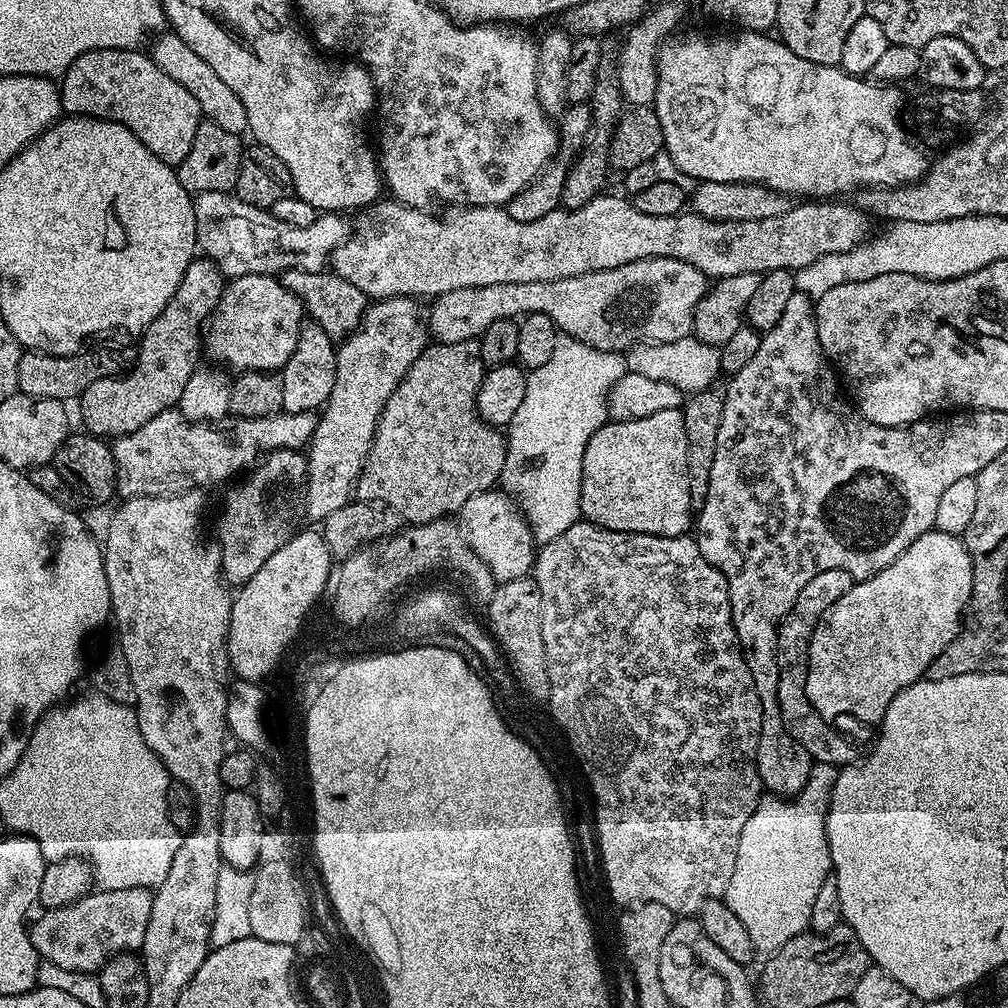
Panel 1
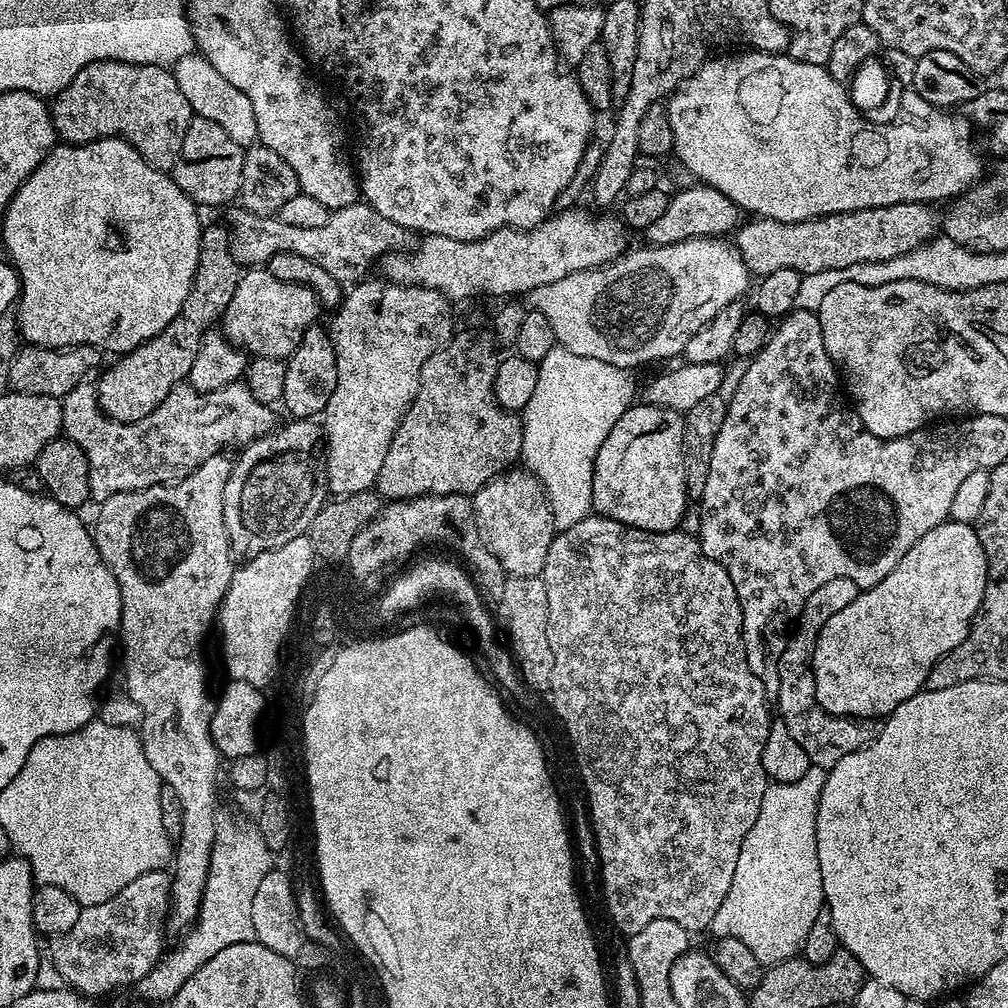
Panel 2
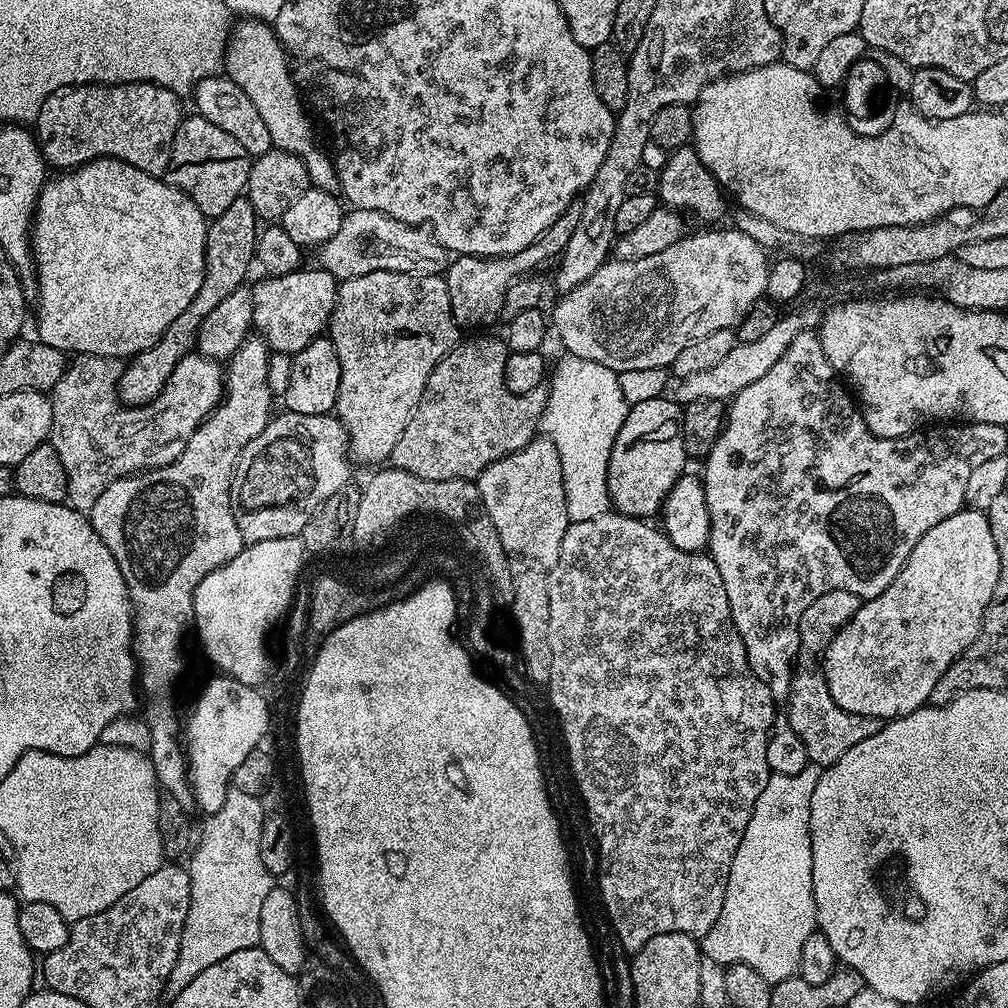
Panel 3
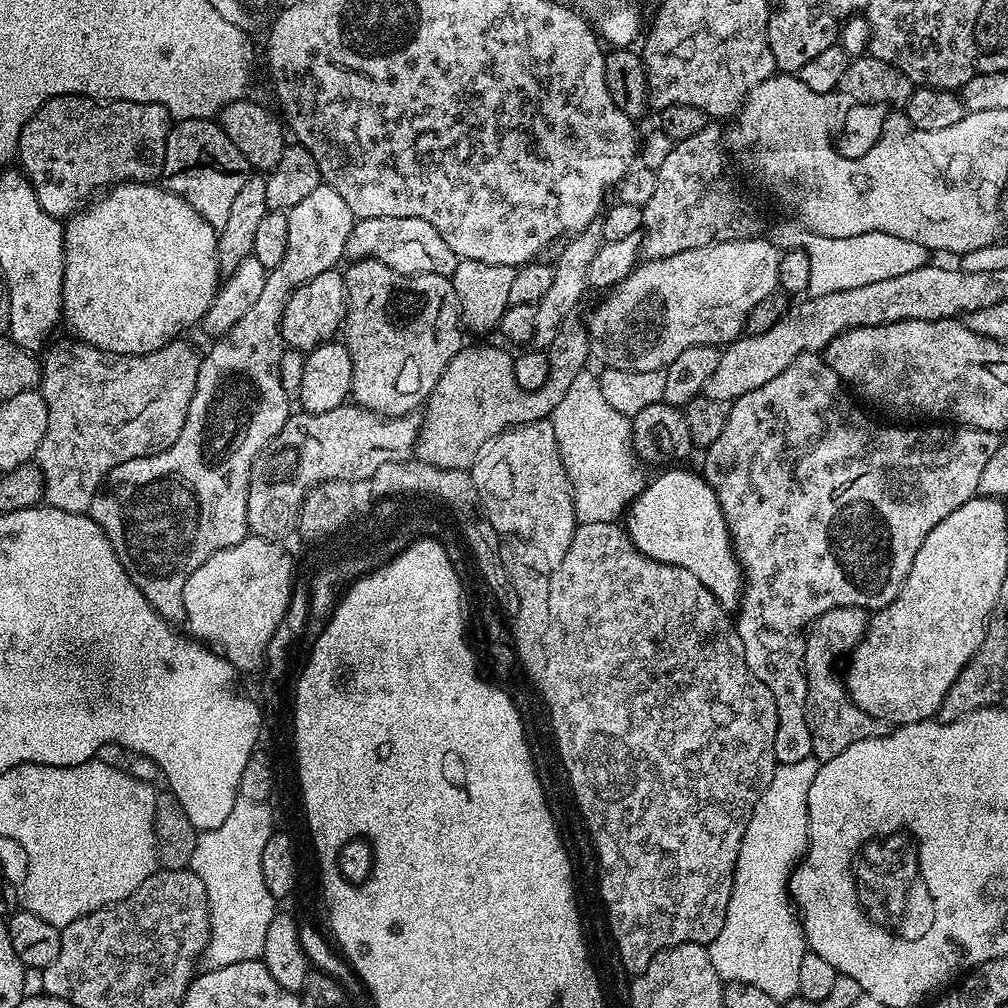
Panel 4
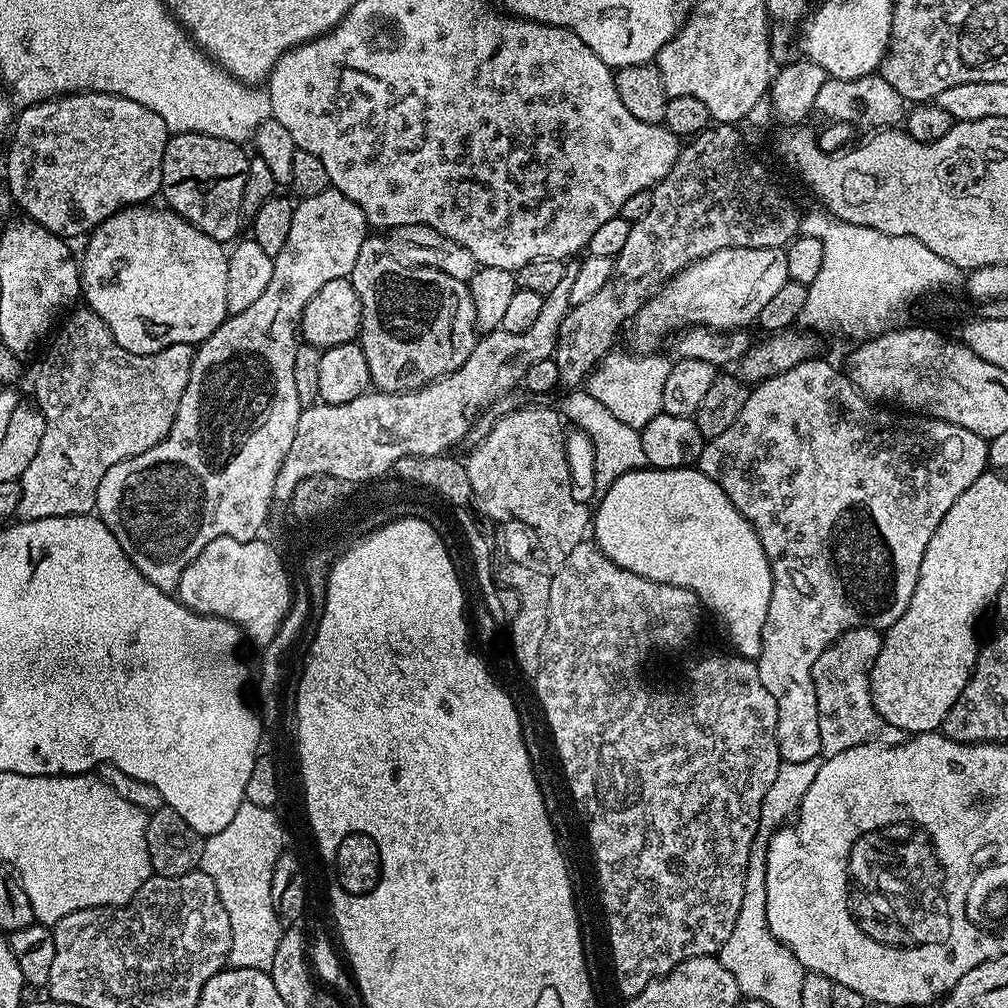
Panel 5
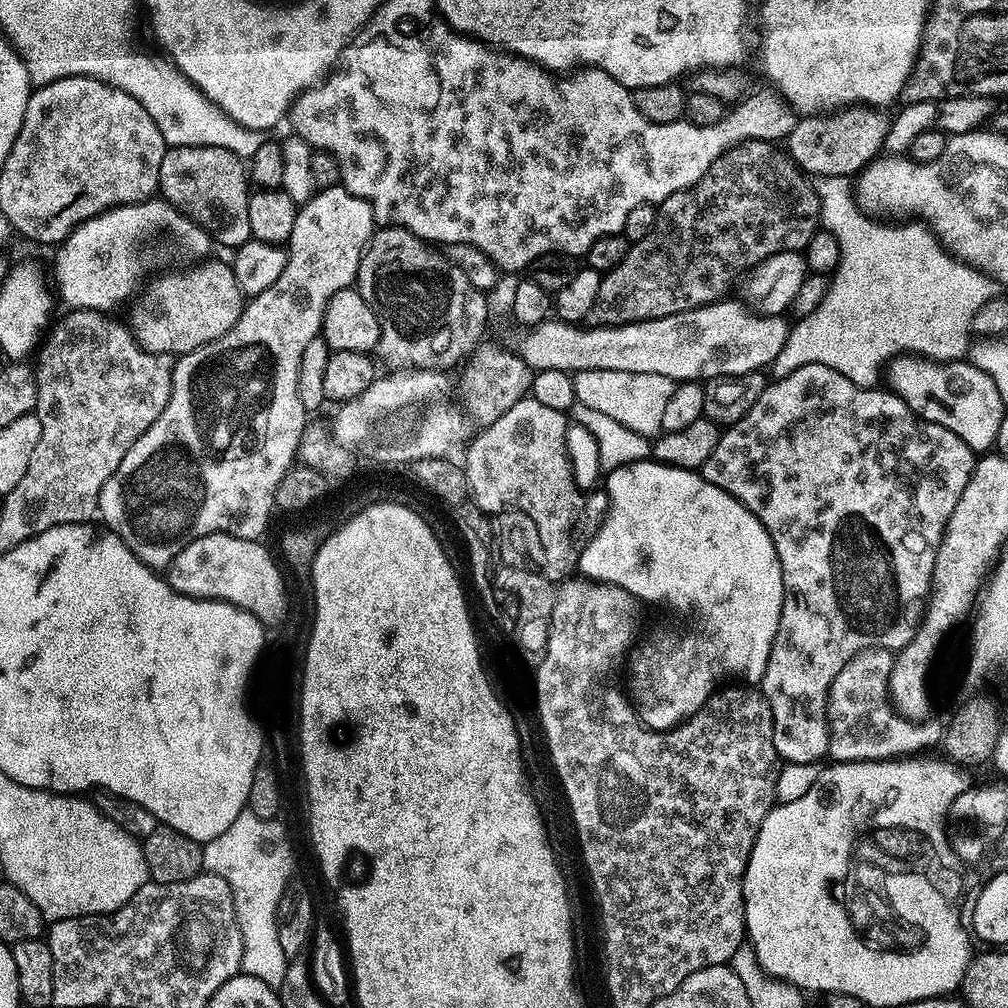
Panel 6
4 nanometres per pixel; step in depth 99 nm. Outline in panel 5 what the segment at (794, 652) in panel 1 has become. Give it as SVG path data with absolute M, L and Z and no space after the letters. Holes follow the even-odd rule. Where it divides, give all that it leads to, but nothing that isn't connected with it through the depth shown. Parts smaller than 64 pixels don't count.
M852 628L844 632L818 658L812 667L812 681L818 706L818 738L825 757L842 754L850 746L885 744L894 746L904 743L906 733L898 726L890 726L874 710L872 695L868 690L868 675L878 656L882 636L874 628Z

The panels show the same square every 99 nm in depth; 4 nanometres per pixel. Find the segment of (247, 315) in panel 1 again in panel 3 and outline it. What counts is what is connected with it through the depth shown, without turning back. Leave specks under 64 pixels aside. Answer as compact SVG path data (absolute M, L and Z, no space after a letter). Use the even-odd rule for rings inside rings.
M319 266L304 271L268 276L252 288L252 328L267 342L272 352L300 352L327 329L332 319L338 287L336 277Z

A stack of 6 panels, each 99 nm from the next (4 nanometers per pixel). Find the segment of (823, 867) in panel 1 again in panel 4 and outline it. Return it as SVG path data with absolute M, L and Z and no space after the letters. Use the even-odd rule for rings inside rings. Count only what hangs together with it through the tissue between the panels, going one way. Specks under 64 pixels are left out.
M810 755L802 758L802 762L777 764L774 778L770 778L770 786L762 790L754 810L750 814L750 822L746 826L746 834L742 838L742 850L738 850L738 862L734 870L734 890L730 894L730 906L726 910L726 920L718 937L707 945L711 965L721 981L742 982L757 986L764 994L774 998L781 1004L785 1000L795 999L798 993L799 967L802 958L807 954L804 929L799 915L790 899L788 882L796 865L804 858L808 850L808 799L810 785L818 774L821 761Z

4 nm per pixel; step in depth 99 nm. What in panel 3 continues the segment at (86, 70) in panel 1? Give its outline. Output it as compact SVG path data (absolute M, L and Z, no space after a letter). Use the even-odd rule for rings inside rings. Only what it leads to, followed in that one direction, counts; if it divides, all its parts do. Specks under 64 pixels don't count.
M75 84L54 90L34 121L34 135L45 161L56 170L71 170L92 160L124 160L151 176L163 177L168 171L172 139L182 119L181 97L157 84Z

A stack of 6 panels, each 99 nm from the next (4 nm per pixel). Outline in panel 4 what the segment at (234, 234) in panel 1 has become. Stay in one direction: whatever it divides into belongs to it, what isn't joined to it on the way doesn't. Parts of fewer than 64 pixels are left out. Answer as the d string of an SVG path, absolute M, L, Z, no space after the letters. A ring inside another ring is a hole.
M383 216L382 218L356 220L350 230L350 238L346 238L344 254L352 262L357 260L377 260L386 266L390 266L390 270L407 276L438 274L439 276L451 278L458 261L454 250L450 250L450 245L442 239L442 234L438 234L438 230L434 230L434 226L430 226L430 222L426 222L422 218L386 218Z

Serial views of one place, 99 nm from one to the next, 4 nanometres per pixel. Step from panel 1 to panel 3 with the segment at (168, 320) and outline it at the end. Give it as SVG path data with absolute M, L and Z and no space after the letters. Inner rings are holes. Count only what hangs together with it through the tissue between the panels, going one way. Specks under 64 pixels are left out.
M247 195L239 196L222 214L218 214L209 223L206 234L206 250L204 251L204 277L202 286L198 286L198 294L194 294L194 302L166 326L162 338L154 342L146 351L131 357L123 365L120 380L116 384L116 392L120 396L121 405L129 408L141 408L148 404L164 389L166 382L177 362L196 348L196 335L206 322L206 314L215 310L218 305L234 290L245 283L248 271L254 268L256 258L256 233L258 217L254 206L248 201Z

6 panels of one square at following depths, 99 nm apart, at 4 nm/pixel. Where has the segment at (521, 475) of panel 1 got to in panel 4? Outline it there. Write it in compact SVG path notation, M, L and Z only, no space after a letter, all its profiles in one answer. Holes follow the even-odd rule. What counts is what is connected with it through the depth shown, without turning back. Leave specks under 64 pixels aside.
M592 370L580 372L570 382L566 398L558 402L550 419L572 487L577 525L619 521L646 483L641 457L634 451L632 420L606 402L599 375Z

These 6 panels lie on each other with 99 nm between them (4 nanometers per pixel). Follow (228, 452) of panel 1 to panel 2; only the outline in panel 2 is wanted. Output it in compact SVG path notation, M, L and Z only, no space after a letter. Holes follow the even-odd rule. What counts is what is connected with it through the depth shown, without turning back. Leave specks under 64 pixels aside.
M81 382L60 400L62 432L86 454L90 470L90 497L103 502L119 492L142 490L155 484L185 480L206 458L235 444L247 446L277 427L277 409L258 402L242 382L222 386L213 392L199 392L185 382L146 418L138 422L118 422L98 406L96 385Z

